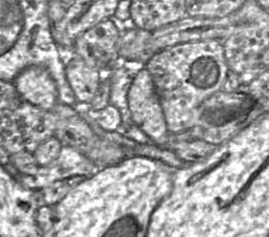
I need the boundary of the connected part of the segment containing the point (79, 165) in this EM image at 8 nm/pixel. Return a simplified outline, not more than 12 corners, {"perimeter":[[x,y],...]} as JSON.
{"perimeter":[[62,145],[58,156],[17,182],[56,205],[98,166]]}

